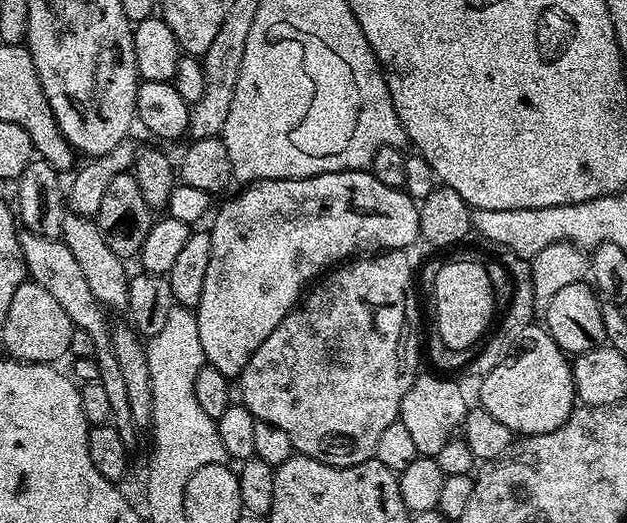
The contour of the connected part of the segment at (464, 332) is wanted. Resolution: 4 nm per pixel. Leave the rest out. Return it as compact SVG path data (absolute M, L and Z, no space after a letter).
M482 260L451 261L448 265L441 266L435 273L435 286L431 293L435 296L434 332L439 333L441 339L445 339L445 343L454 349L478 346L497 317L493 283L489 283L486 264Z

